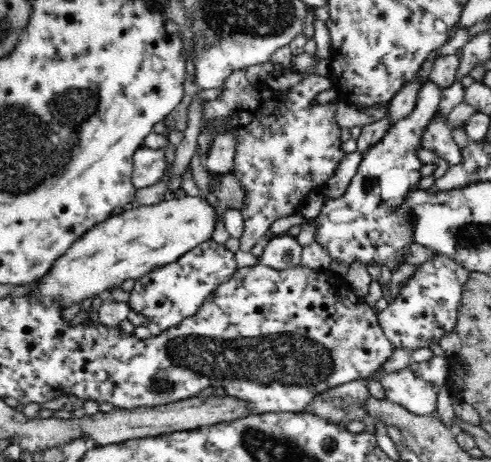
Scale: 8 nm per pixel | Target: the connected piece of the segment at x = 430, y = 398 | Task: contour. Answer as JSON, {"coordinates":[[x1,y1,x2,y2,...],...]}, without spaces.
{"coordinates":[[408,367,381,378,390,402,405,407,412,414,432,414,437,408,437,392,428,382,416,377]]}

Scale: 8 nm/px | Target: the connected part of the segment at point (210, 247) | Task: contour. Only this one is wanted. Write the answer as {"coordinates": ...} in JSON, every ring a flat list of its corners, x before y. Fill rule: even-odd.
{"coordinates":[[210,238,208,241,202,242,196,249,189,250,188,253,182,254,178,260,170,262,170,264,158,267,156,270,151,270,148,274,143,275,135,281,127,303,130,305,130,310,139,315,146,316,150,322,141,330,146,334,156,334,167,328,180,324,185,318,192,317,201,308,208,296,213,294,218,285,226,282,237,268,237,260,235,259,234,251,230,251,226,244,216,243]]}

